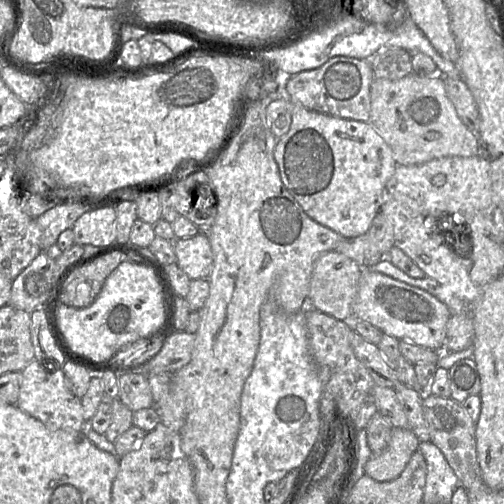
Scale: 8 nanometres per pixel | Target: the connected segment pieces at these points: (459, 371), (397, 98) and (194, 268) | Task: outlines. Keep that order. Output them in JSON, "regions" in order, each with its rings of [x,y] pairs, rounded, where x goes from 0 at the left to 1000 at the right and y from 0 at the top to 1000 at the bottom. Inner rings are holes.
{"regions":[[[[925,710],[905,718],[891,732],[893,790],[917,802],[935,784],[954,778],[954,752],[940,712]]],[[[867,135],[859,147],[831,151],[815,145],[790,159],[744,155],[736,169],[732,244],[778,298],[788,327],[829,327],[879,312],[937,312],[952,304],[952,278],[919,246],[891,198],[881,163],[881,145]]],[[[405,460],[349,474],[345,498],[353,528],[383,554],[411,554],[421,540],[425,510],[417,478]]]]}

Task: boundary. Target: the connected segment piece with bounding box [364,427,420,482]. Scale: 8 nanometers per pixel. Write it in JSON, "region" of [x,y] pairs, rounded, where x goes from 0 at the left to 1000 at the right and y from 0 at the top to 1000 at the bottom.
{"region":[[[780,847],[768,889],[724,921],[724,940],[750,956],[786,950],[831,889],[833,875],[815,851]]]}

